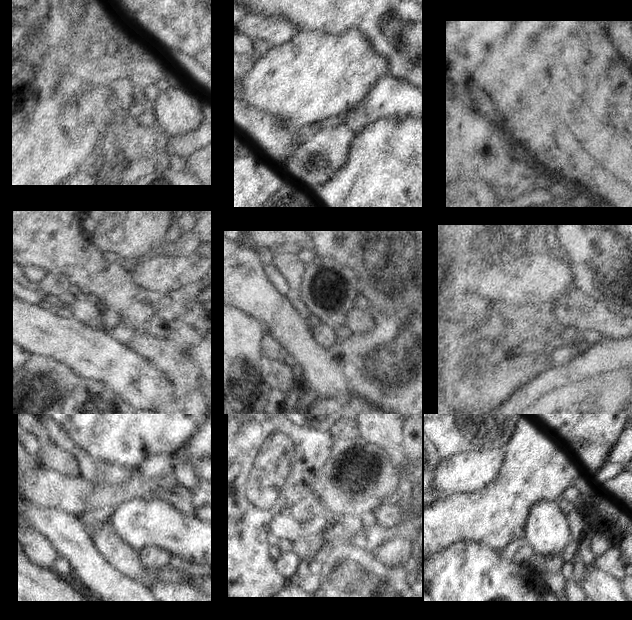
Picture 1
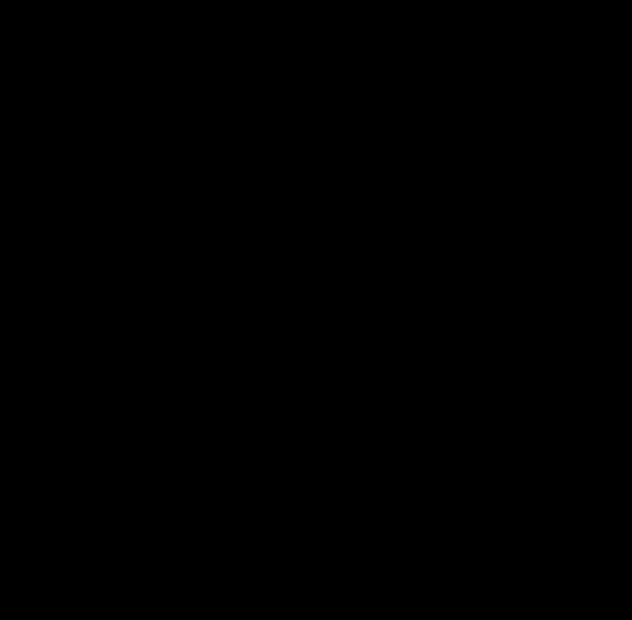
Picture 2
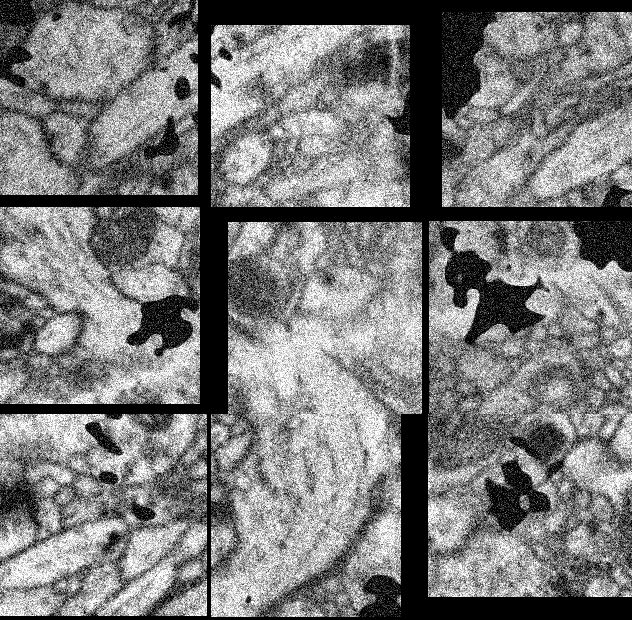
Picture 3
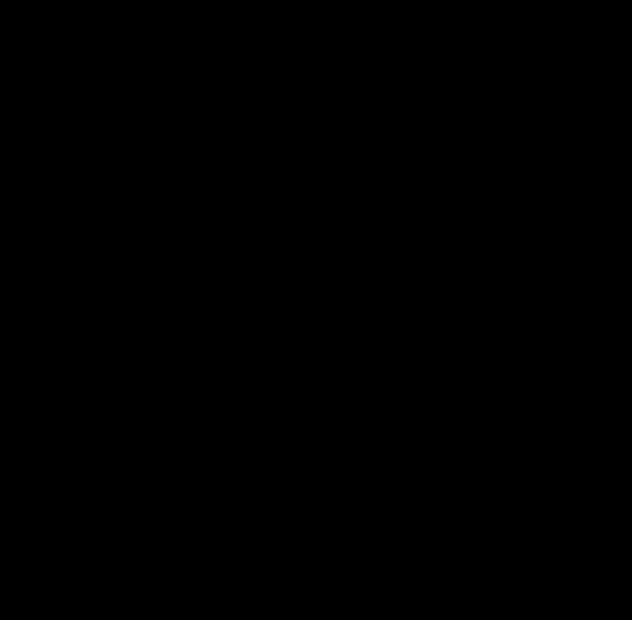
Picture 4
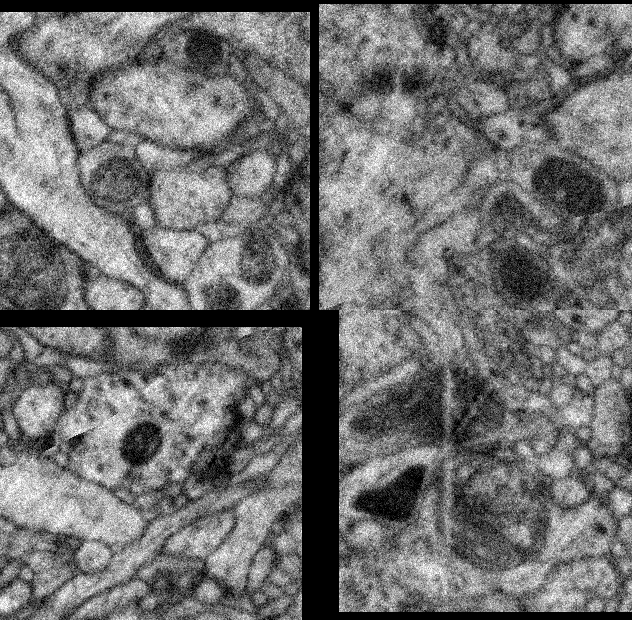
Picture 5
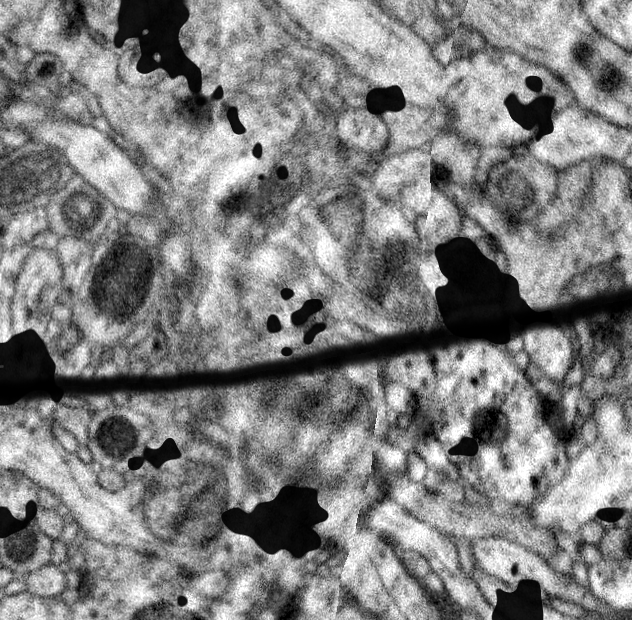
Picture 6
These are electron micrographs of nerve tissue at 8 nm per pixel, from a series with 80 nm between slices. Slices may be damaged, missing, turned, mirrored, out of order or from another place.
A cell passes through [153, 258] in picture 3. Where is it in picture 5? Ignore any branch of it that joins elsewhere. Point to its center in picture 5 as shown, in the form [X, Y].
[175, 251]

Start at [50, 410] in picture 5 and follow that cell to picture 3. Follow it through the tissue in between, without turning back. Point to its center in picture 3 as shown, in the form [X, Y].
[54, 338]

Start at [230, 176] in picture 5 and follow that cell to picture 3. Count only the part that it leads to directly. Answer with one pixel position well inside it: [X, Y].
[246, 159]

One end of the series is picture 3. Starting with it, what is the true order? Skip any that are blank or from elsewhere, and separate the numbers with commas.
3, 1, 6, 5

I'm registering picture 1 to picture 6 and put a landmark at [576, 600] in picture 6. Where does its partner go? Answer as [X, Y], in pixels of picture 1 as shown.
[203, 546]

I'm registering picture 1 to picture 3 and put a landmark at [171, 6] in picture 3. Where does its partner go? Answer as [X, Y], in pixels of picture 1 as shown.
[244, 53]

